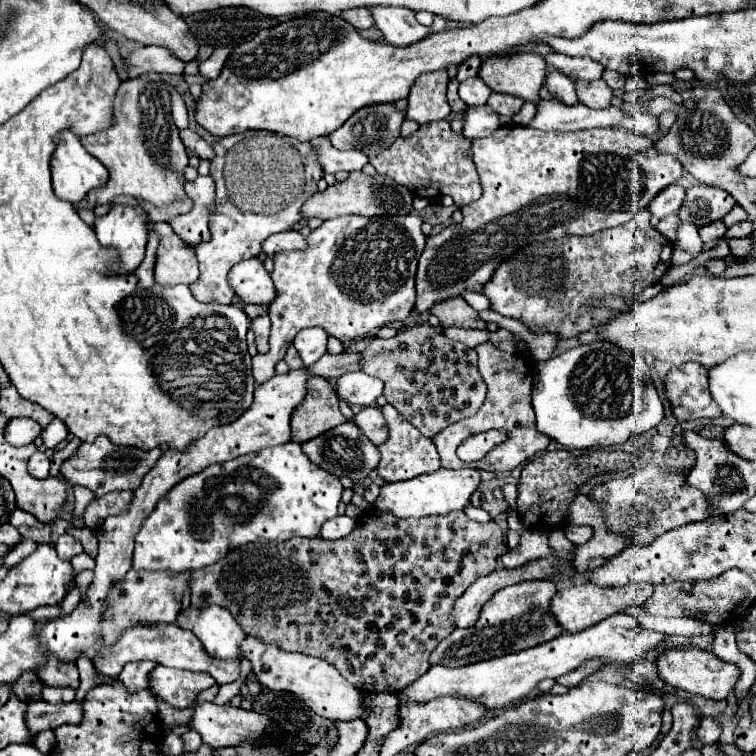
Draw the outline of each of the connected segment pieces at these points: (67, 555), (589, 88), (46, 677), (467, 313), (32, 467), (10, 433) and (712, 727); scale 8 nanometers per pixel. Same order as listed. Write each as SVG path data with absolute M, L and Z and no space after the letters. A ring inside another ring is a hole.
M70 534L60 536L58 542L54 544L54 548L56 548L56 552L58 552L58 556L60 556L62 560L72 560L72 558L78 556L80 552L84 552L80 540L76 540L76 538L70 536Z
M574 80L574 86L580 104L590 108L608 108L614 96L604 80Z
M48 654L46 664L40 668L38 678L42 680L42 684L46 686L68 686L68 688L78 688L80 680L78 680L78 668L76 664L66 664L62 660L58 660L56 656Z
M456 296L454 300L442 300L430 308L434 316L438 316L442 328L460 326L460 328L478 328L486 330L486 322L478 316L478 312L462 298Z
M36 452L30 460L28 460L28 472L34 476L34 478L48 478L50 470L50 460L44 452Z
M12 418L4 428L4 436L12 446L30 444L40 436L40 432L40 424L30 418Z
M706 716L706 718L702 718L702 722L706 724L706 728L702 730L702 728L698 728L698 738L704 742L704 744L716 744L718 742L718 738L720 738L720 734L722 734L722 726L720 726L720 722L716 720L716 718L712 718L712 716Z

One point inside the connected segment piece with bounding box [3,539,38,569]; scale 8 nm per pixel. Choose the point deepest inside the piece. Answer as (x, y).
(26, 547)

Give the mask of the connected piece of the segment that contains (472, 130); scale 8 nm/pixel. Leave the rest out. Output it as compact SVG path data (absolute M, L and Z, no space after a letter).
M484 104L484 106L468 106L466 112L464 112L462 122L464 122L462 134L466 138L470 138L470 140L486 138L500 126L498 114L488 104Z

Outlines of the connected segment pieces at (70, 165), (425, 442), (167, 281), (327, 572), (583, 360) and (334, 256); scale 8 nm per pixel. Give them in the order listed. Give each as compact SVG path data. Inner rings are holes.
M68 130L64 132L58 132L54 136L54 144L56 144L56 152L52 154L52 160L50 160L50 172L52 172L52 188L54 188L54 194L60 198L60 200L66 200L66 202L80 202L92 188L98 188L102 184L106 184L108 180L108 172L106 168L94 158L90 156L84 146L80 144L80 138Z
M390 404L382 406L384 418L388 422L390 428L390 440L384 442L384 446L380 446L380 454L382 460L378 464L378 474L380 478L384 478L384 482L400 482L400 480L408 480L408 478L416 478L420 474L430 474L436 472L440 468L440 456L436 452L436 446L430 438L422 436L396 408L392 408Z
M156 222L154 232L160 238L154 264L154 280L160 286L194 284L198 280L198 260L194 250L166 222Z
M462 510L450 512L446 516L428 516L428 518L418 518L418 520L396 520L392 514L386 512L376 512L374 514L364 514L358 520L358 528L356 532L352 532L352 536L340 538L340 540L322 540L322 538L292 538L286 542L270 542L270 544L244 544L236 550L232 550L224 560L220 560L218 564L206 566L206 568L198 568L192 570L190 574L190 590L192 590L192 606L210 606L210 604L220 604L224 608L230 610L230 614L236 618L236 622L242 626L242 630L248 636L260 636L260 640L268 640L278 644L280 648L284 648L286 652L300 652L300 654L308 654L308 656L318 656L328 660L330 664L334 664L342 676L352 682L356 688L362 688L364 692L398 692L400 688L412 684L414 680L418 680L422 674L426 674L426 670L430 668L428 658L432 654L432 650L446 638L450 636L450 632L456 628L454 622L450 620L450 612L454 608L456 598L460 598L466 588L480 576L490 574L496 568L496 562L500 558L500 554L504 554L508 550L506 542L504 542L504 534L498 528L498 524L494 520L480 524L470 520Z
M606 340L576 346L546 362L538 362L534 370L532 404L536 410L538 430L562 446L576 450L624 444L632 434L644 434L656 428L664 418L664 406L650 380L650 370L644 358L632 356L632 352L624 352Z
M416 214L374 218L340 216L324 220L322 226L312 230L306 238L308 248L304 252L276 252L274 270L270 272L276 286L276 298L268 310L272 320L270 352L252 358L256 384L268 382L276 374L276 362L284 358L284 350L302 328L320 326L330 336L352 342L374 334L394 320L408 318L416 300L416 264L426 244L420 226L422 218ZM344 264L350 264L350 270L344 278L338 278L338 268Z

